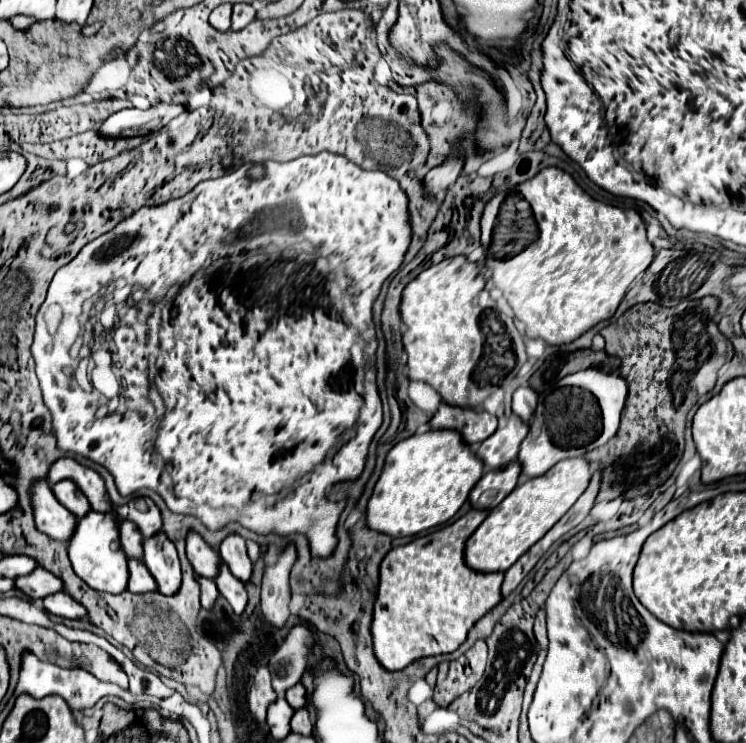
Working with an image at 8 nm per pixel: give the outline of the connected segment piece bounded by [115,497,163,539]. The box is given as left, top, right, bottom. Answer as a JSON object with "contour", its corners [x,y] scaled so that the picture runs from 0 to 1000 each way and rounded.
{"contour":[[[181,669],[170,680],[162,680],[154,685],[162,699],[178,701],[192,723],[205,723],[218,715],[218,696],[213,682],[200,669]]]}

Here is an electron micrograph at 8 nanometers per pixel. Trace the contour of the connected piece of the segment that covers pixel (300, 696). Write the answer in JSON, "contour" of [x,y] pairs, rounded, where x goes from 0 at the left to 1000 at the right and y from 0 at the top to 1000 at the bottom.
{"contour":[[[403,919],[390,925],[385,930],[385,943],[387,943],[387,949],[393,954],[409,954],[412,952],[412,930],[409,930],[409,925]]]}

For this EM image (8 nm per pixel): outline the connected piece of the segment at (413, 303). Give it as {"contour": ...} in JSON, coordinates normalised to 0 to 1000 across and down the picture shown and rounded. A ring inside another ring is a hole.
{"contour":[[[623,343],[594,349],[575,362],[567,362],[543,389],[538,405],[538,429],[543,435],[540,464],[546,472],[546,494],[551,513],[575,515],[602,545],[613,548],[642,548],[674,513],[680,505],[685,510],[696,502],[698,491],[706,486],[704,456],[685,432],[685,427],[672,429],[664,421],[661,408],[650,392],[650,373],[639,354],[626,351]],[[647,478],[647,499],[637,499]]]}

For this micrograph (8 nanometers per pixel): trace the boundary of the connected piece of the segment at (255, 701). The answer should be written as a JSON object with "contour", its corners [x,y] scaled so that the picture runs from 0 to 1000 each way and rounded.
{"contour":[[[353,895],[353,898],[345,900],[331,943],[334,943],[334,954],[342,962],[342,968],[347,973],[355,973],[358,970],[358,954],[361,954],[361,949],[371,943],[371,933],[363,925],[363,903],[361,903],[358,895]]]}

